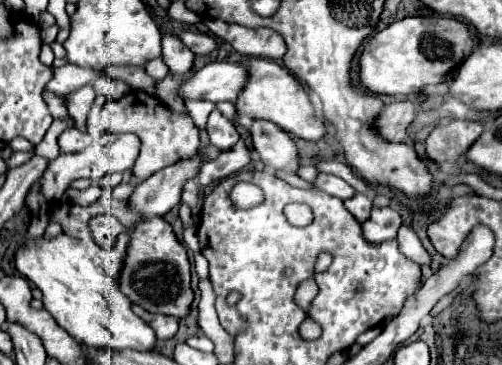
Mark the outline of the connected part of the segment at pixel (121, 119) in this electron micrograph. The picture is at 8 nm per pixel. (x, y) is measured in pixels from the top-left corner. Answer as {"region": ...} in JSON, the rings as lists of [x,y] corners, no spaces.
{"region":[[[130,92],[118,102],[108,100],[102,110],[102,126],[106,132],[132,132],[140,138],[142,146],[138,160],[132,166],[132,184],[140,184],[150,174],[172,166],[182,158],[190,158],[190,154],[194,154],[194,150],[198,150],[200,146],[198,128],[188,114],[176,114],[156,98],[142,92]]]}

